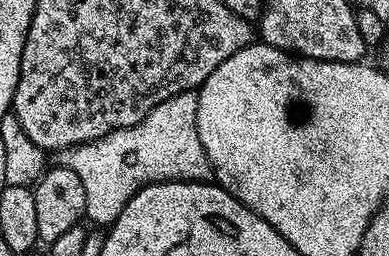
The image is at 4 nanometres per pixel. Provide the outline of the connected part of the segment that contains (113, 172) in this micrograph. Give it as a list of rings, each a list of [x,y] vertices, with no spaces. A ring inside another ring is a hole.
[[[190,91],[180,93],[163,103],[144,120],[126,129],[111,131],[94,141],[82,145],[74,145],[72,149],[60,150],[60,164],[66,169],[75,171],[79,179],[83,179],[85,193],[89,197],[88,220],[93,220],[97,227],[108,227],[127,207],[127,203],[143,187],[163,183],[164,181],[203,181],[208,182],[213,177],[213,169],[209,166],[207,155],[203,151],[203,143],[199,143],[197,132],[197,116],[199,115],[199,99],[197,93]]]

